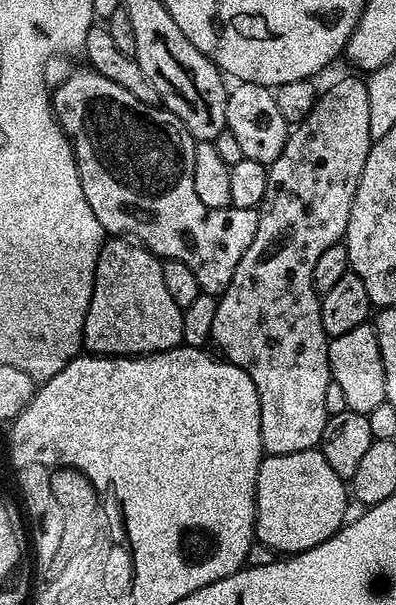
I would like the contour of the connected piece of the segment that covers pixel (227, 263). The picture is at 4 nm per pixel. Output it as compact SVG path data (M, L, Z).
M82 68L73 70L56 89L54 86L51 108L74 148L81 191L85 191L85 199L89 207L93 207L97 223L101 223L104 234L134 239L156 257L184 265L195 276L202 292L222 295L233 279L233 271L237 271L237 263L241 263L241 255L249 251L249 243L253 243L253 235L257 235L258 208L205 207L193 188L196 140L185 123L159 105L141 103L141 99L129 95L125 87L117 87L117 83L105 79L105 75L94 69Z

